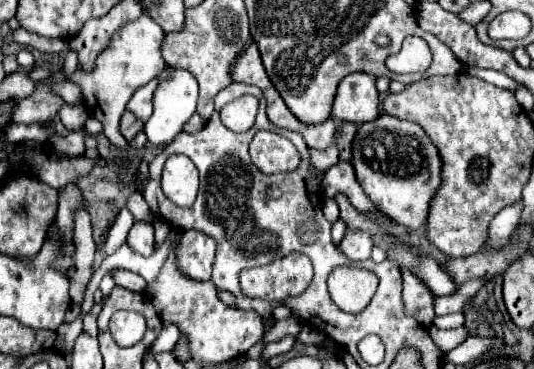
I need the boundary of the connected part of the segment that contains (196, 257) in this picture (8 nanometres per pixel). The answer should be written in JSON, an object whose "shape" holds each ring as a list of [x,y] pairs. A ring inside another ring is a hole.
{"shape":[[[185,231],[177,245],[179,269],[197,281],[211,279],[211,265],[215,257],[215,241],[199,231]]]}

